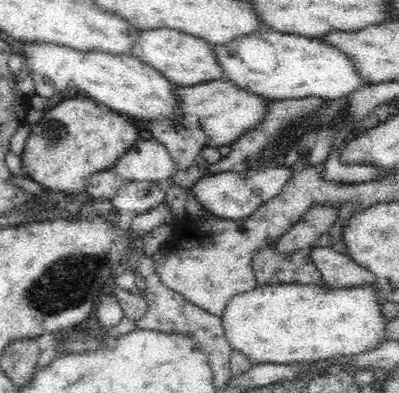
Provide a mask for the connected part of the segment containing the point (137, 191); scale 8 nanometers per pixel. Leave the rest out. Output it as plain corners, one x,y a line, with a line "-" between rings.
124,181
110,202
120,213
143,214
165,201
165,191
161,184
151,181

